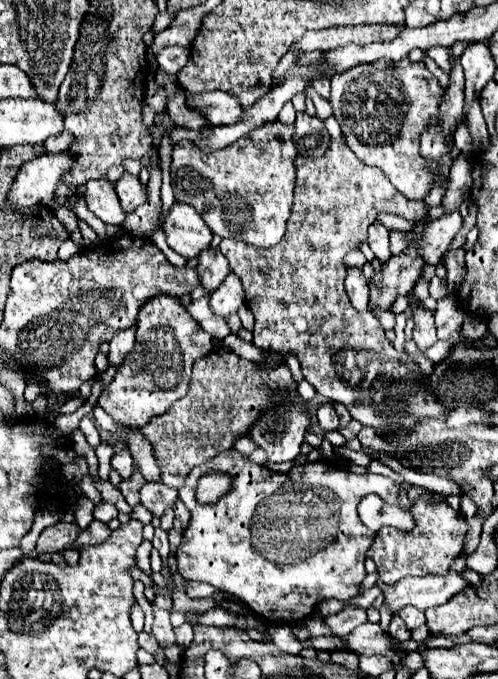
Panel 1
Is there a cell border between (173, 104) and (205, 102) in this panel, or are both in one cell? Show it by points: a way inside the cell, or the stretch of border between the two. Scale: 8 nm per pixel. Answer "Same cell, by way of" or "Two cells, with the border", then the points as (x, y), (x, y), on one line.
Two cells, with the border (184, 91), (185, 96), (187, 97), (188, 107), (190, 109), (196, 110), (200, 114), (203, 114), (203, 116), (208, 119), (209, 124)

